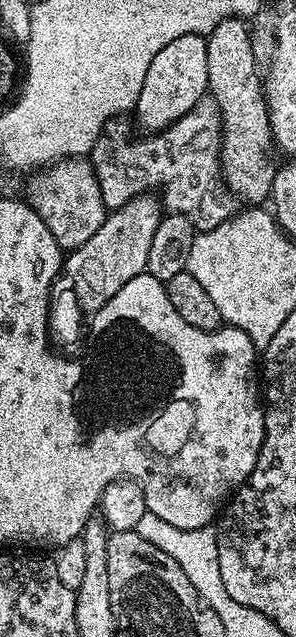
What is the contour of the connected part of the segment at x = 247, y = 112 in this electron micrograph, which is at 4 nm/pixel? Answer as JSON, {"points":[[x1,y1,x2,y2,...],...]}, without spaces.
{"points":[[234,16,225,22,217,22,215,29,206,37,209,61,207,91,219,107,223,127,223,181,236,201,243,203,244,200,244,205,259,206,270,197,277,171,277,164,271,161,273,141,265,88,261,83,261,61,255,56,246,19]]}

